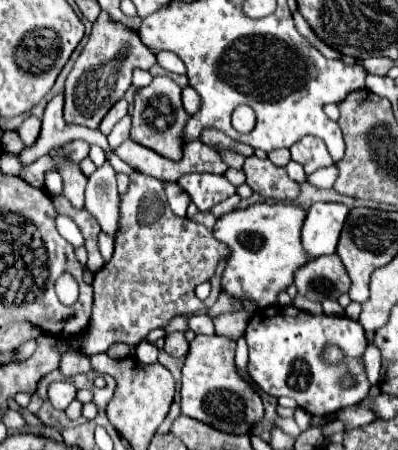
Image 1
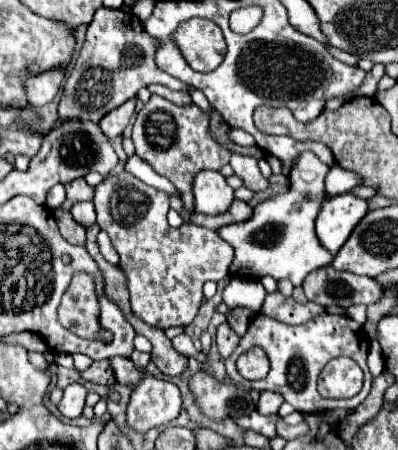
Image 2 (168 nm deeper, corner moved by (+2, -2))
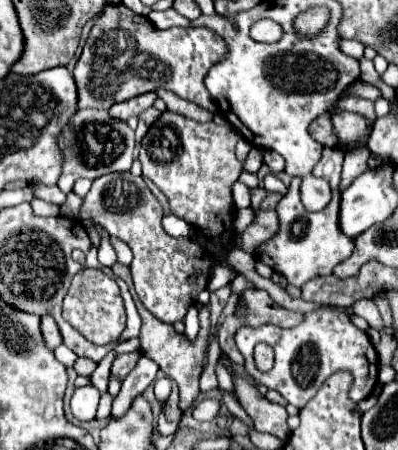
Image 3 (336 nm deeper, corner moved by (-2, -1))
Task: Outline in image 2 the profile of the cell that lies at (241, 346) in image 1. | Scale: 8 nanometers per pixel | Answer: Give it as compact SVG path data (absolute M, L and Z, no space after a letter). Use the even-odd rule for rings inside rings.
M230 308L230 312L226 314L226 322L236 330L236 334L244 336L250 324L250 318L254 318L254 312L248 308Z

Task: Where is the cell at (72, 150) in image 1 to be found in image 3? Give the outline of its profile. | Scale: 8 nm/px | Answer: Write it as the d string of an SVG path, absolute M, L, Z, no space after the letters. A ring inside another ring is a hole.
M86 109L70 117L58 137L58 147L62 151L62 175L58 179L58 187L64 193L70 193L80 177L96 179L106 173L128 171L134 159L134 131L126 123L114 121L108 111Z

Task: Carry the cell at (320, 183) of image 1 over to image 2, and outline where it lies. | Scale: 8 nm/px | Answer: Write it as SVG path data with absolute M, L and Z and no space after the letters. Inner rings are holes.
M334 164L334 166L330 168L328 176L326 176L326 192L328 192L330 196L346 194L346 192L350 192L352 188L356 188L356 186L360 186L360 184L362 184L362 180L360 180L354 172L344 170L344 168L338 166L338 164Z

